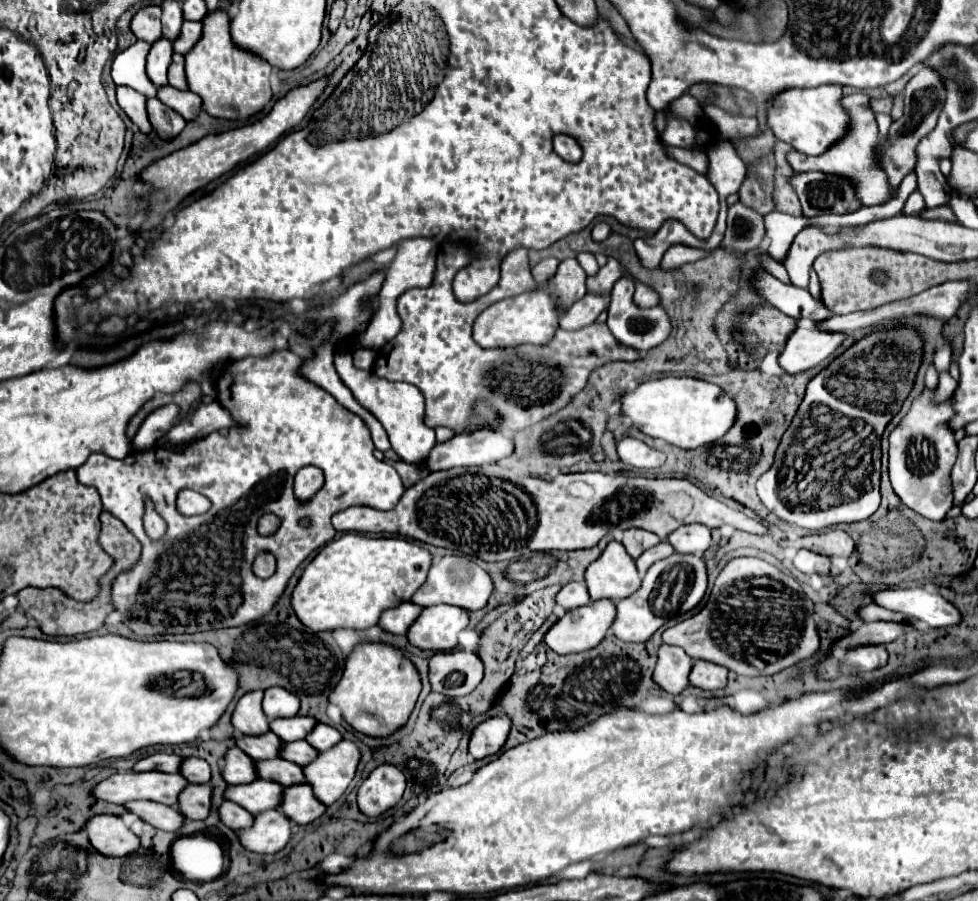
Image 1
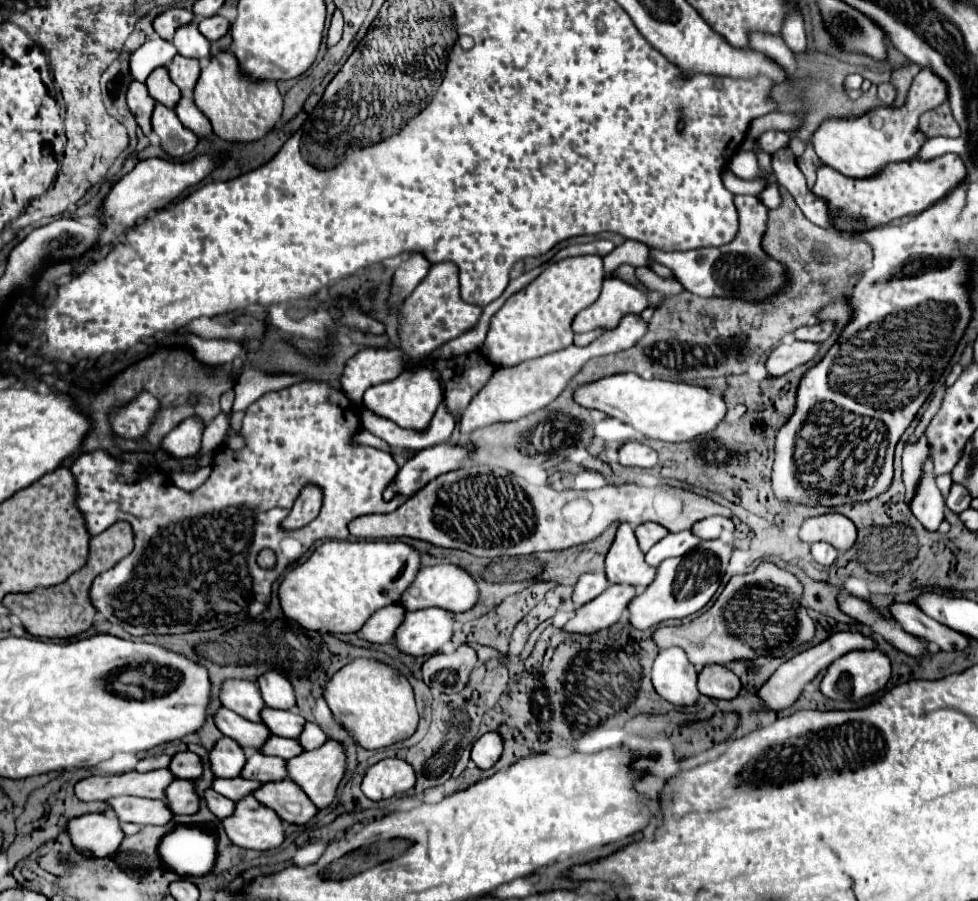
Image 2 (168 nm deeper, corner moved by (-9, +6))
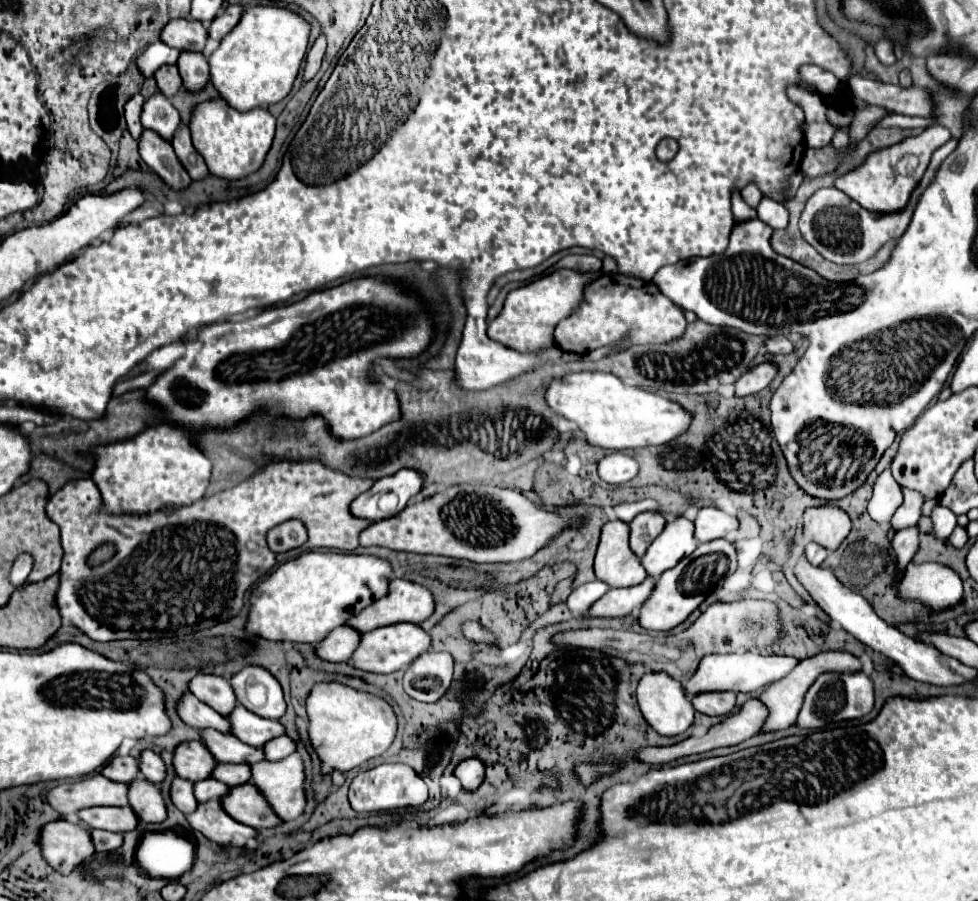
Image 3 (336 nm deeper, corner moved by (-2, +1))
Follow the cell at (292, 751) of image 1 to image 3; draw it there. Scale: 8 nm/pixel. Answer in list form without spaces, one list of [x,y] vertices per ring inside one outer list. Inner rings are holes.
[[[198,730],[202,744],[210,748],[210,754],[218,762],[234,762],[234,764],[254,764],[264,760],[262,748],[254,748],[248,744],[242,744],[238,738],[230,734],[222,734],[218,730]]]

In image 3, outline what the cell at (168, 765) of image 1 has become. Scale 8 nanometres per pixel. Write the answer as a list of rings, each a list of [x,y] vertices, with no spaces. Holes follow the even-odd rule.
[[[114,756],[112,760],[108,760],[102,770],[100,770],[102,776],[106,776],[108,780],[114,780],[114,782],[130,782],[134,778],[142,778],[140,770],[138,770],[138,760],[132,758],[132,756]]]

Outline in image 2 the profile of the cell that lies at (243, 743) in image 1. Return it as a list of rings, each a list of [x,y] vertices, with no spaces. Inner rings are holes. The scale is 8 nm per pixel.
[[[225,707],[217,711],[215,725],[225,737],[231,737],[241,747],[251,747],[255,751],[261,751],[261,747],[265,745],[265,739],[271,737],[271,731],[267,731],[263,723],[251,723]]]

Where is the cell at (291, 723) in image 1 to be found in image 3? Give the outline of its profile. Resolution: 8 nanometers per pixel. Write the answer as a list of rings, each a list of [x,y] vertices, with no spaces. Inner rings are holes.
[[[238,704],[226,716],[226,720],[230,720],[230,734],[232,736],[238,736],[238,740],[242,740],[244,744],[252,744],[256,748],[260,748],[268,740],[284,734],[284,726],[278,720],[262,718],[262,716],[250,712],[248,708],[244,708],[242,704]]]

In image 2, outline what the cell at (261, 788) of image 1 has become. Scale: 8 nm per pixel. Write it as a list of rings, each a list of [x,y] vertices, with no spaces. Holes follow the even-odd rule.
[[[235,777],[235,779],[215,779],[213,781],[213,791],[237,801],[243,799],[245,795],[253,795],[253,791],[257,791],[257,787],[261,787],[261,783],[253,783],[249,779],[243,777]]]

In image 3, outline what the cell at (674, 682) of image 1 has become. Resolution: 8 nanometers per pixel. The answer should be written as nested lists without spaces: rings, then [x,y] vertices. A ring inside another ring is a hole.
[[[646,672],[638,684],[636,698],[638,698],[638,706],[640,706],[644,720],[660,736],[678,736],[686,732],[694,720],[694,708],[690,700],[686,698],[682,684],[678,680],[672,680],[664,672]]]

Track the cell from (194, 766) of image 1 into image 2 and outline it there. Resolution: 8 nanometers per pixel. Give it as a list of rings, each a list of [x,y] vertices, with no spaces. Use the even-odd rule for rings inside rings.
[[[191,751],[177,753],[169,767],[179,779],[199,779],[203,775],[203,761]]]

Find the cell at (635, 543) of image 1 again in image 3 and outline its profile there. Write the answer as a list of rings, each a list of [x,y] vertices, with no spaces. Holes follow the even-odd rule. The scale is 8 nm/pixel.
[[[642,512],[630,522],[630,548],[642,558],[652,540],[664,530],[664,516],[660,512]]]

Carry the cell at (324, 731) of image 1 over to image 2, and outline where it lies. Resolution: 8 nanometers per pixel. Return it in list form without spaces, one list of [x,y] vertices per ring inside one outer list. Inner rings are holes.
[[[305,723],[305,729],[303,729],[301,737],[299,737],[299,743],[301,743],[305,749],[317,749],[317,747],[321,747],[327,739],[329,739],[327,733],[321,731],[319,725],[315,725],[315,723]]]

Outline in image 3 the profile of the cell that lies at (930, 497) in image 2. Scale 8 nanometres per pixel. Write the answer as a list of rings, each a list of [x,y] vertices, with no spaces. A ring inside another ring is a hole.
[[[906,528],[900,530],[894,540],[892,540],[892,550],[896,554],[896,578],[900,578],[908,566],[908,562],[912,560],[914,552],[918,548],[918,528]]]

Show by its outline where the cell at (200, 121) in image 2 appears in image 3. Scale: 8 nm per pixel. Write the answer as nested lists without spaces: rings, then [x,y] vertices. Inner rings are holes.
[[[180,126],[172,148],[180,160],[180,164],[186,168],[186,172],[190,174],[192,180],[204,180],[208,176],[208,166],[204,162],[204,158],[196,152],[196,148],[192,146],[192,138],[190,138],[190,130],[186,126]]]

